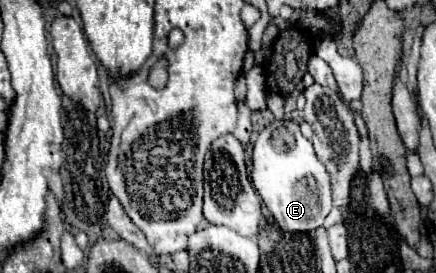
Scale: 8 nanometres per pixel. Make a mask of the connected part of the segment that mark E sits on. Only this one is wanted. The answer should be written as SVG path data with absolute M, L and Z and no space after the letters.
M273 120L261 130L253 149L251 182L283 232L311 232L323 224L331 210L327 170L293 120Z

